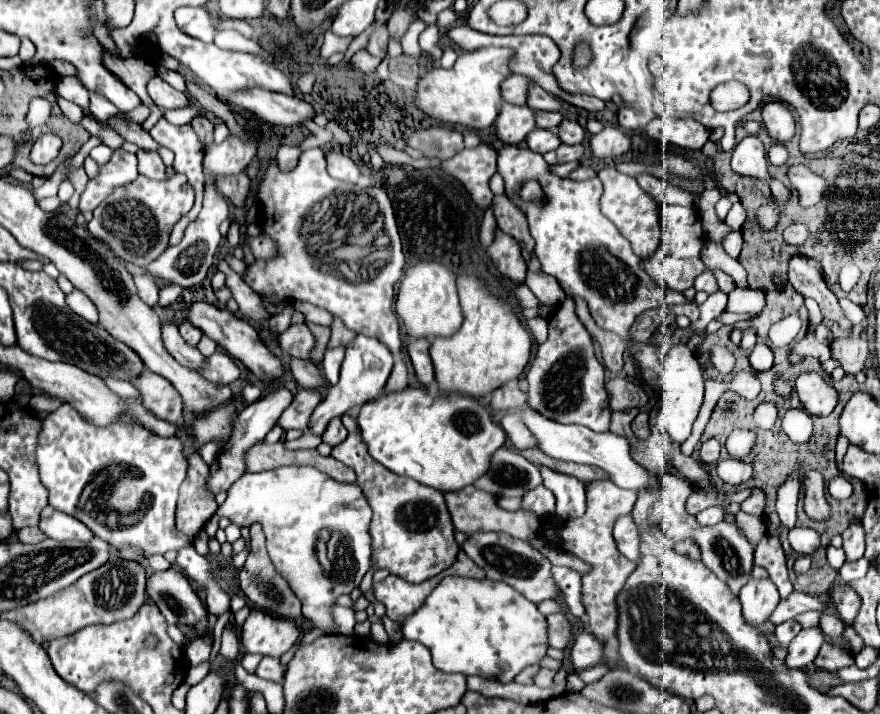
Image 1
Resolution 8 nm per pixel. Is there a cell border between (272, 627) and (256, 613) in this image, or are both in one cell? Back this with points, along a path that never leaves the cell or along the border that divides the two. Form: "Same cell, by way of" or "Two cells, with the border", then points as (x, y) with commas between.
Same cell, by way of (269, 629)

